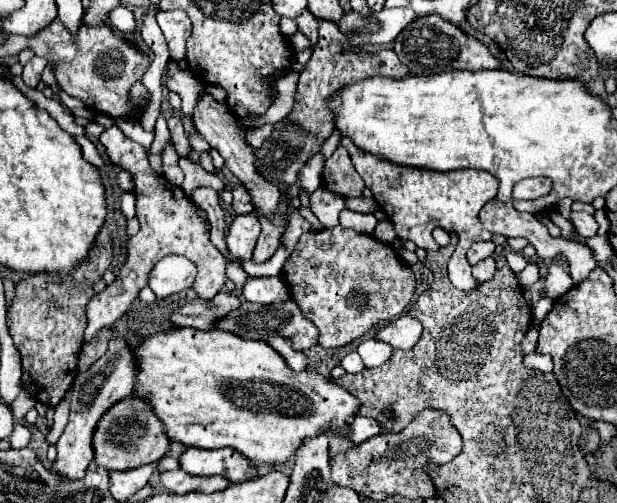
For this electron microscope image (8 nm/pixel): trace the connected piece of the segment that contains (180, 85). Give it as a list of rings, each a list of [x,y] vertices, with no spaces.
[[[170,61],[166,85],[170,91],[182,97],[182,115],[184,119],[190,119],[196,103],[200,101],[200,95],[206,93],[206,85],[200,79],[196,79],[190,71],[180,71],[174,61]]]

